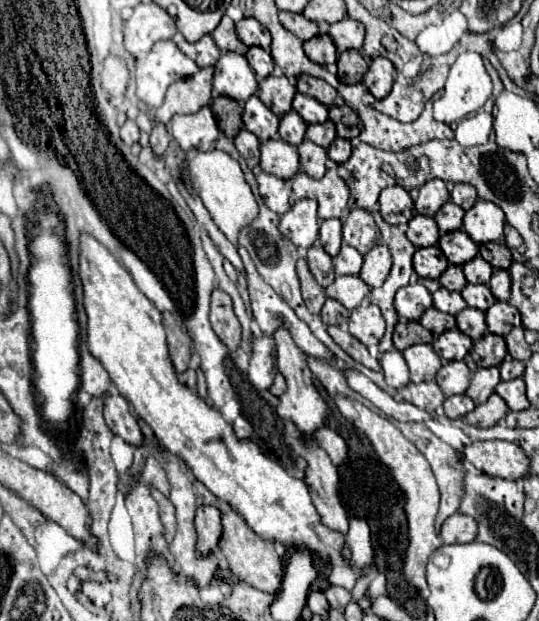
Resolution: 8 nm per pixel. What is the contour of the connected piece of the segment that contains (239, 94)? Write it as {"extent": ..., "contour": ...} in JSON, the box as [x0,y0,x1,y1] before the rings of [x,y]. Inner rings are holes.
{"extent":[212,51,258,103],"contour":[[[224,51],[214,65],[212,96],[230,97],[244,103],[248,97],[258,93],[258,79],[244,55]]]}

